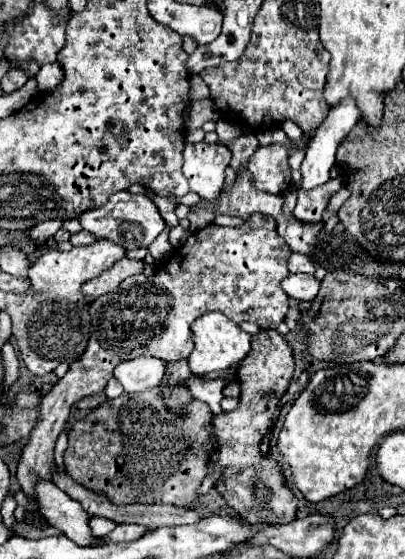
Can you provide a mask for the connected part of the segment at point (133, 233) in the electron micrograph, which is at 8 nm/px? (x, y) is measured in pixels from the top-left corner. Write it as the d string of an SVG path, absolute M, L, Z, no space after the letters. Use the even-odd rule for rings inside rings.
M120 191L112 195L112 199L108 199L106 205L82 213L80 223L82 229L90 231L98 239L112 239L114 243L120 243L126 249L148 247L166 229L166 223L160 217L156 205L146 195L132 195L128 191Z

